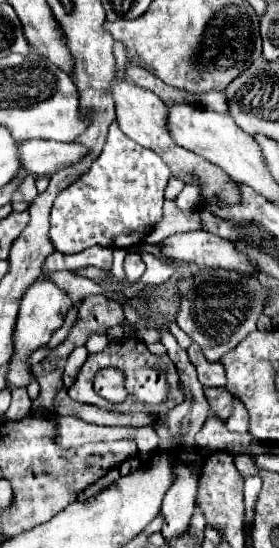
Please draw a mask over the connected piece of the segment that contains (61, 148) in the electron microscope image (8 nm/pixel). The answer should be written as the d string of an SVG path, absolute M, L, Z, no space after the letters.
M24 140L18 144L18 158L22 168L32 176L54 174L60 168L72 166L82 156L86 148L74 142L54 142L54 140Z

